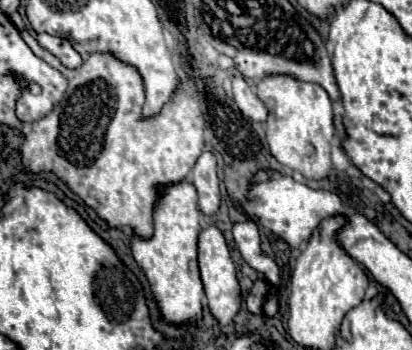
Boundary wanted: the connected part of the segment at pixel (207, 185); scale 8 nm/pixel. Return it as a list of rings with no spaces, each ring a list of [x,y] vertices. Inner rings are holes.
[[[205,150],[199,158],[197,164],[193,166],[189,180],[195,184],[197,194],[199,194],[199,208],[205,212],[207,206],[211,204],[221,204],[221,180],[217,176],[217,158],[213,152]]]

